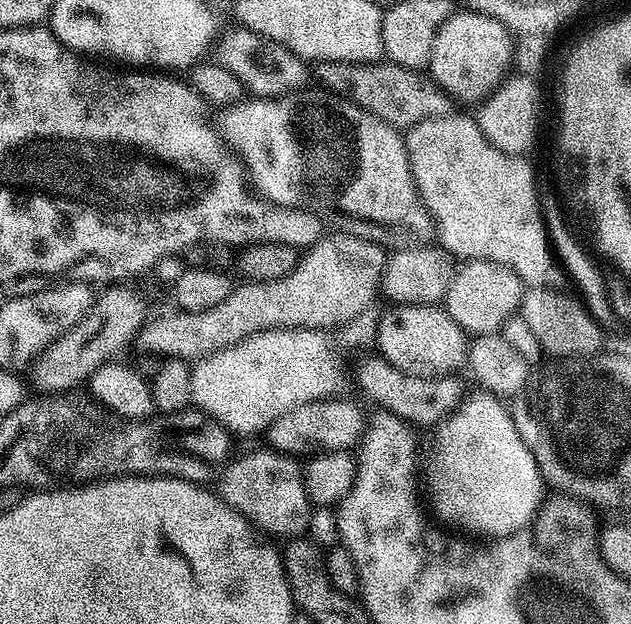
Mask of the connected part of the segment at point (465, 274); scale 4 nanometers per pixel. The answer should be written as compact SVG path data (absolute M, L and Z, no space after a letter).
M465 261L457 265L456 274L450 280L450 288L446 292L443 305L449 316L464 330L465 335L498 334L503 321L519 311L525 289L520 278L514 276L510 268L502 268L502 264Z

